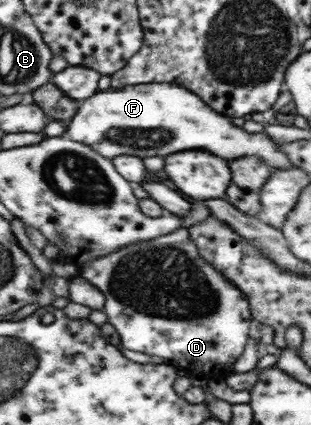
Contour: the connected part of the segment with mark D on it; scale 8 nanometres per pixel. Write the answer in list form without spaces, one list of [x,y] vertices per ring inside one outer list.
[[[183,228],[179,232],[173,232],[169,236],[163,236],[159,240],[136,242],[135,244],[120,248],[113,254],[100,256],[84,264],[80,275],[87,278],[91,284],[97,286],[108,297],[106,307],[103,311],[108,315],[109,322],[115,326],[118,334],[121,336],[121,344],[124,347],[129,350],[144,352],[151,356],[160,356],[167,364],[176,366],[179,369],[189,368],[189,370],[205,370],[205,372],[211,372],[211,370],[233,370],[235,364],[237,364],[237,360],[245,354],[247,344],[249,344],[249,340],[254,335],[253,324],[255,324],[255,318],[250,298],[237,284],[234,284],[218,268],[215,268],[214,264],[209,264],[201,256],[201,252],[197,248],[197,242],[193,242],[191,232],[187,228]]]

